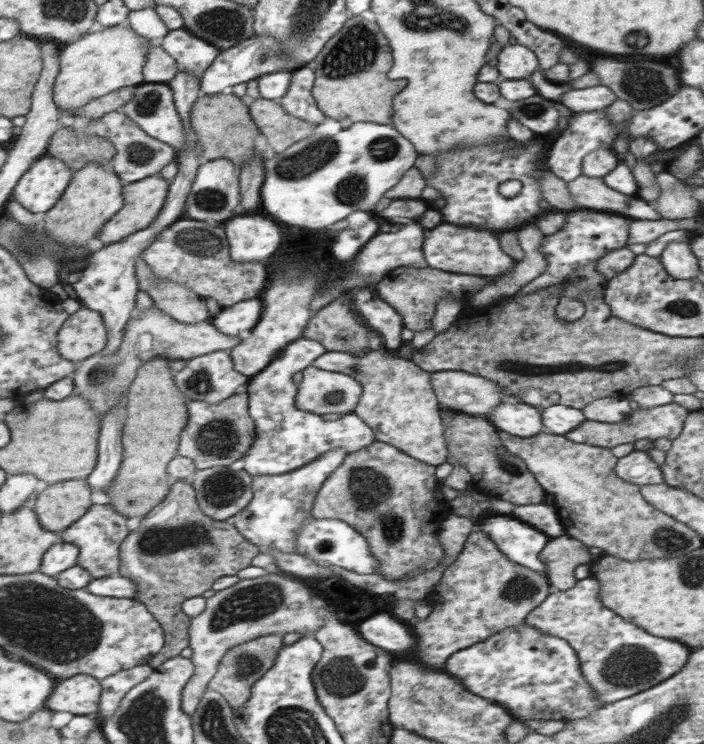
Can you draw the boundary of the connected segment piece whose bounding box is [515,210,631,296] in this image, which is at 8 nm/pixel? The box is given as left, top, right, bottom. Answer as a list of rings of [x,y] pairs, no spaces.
[[[576,210],[570,212],[564,226],[554,234],[544,236],[539,250],[547,265],[545,272],[532,282],[523,286],[515,296],[532,294],[535,290],[547,288],[550,285],[563,284],[577,269],[602,260],[607,254],[618,248],[624,248],[630,241],[630,222],[616,214],[600,214],[600,210]]]

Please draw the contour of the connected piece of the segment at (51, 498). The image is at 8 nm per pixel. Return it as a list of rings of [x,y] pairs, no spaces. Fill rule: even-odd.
[[[88,479],[44,485],[35,505],[40,522],[48,531],[63,534],[94,506],[93,486]]]

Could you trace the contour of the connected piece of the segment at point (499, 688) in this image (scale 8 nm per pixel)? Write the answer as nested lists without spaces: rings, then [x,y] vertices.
[[[528,623],[521,624],[520,626],[511,626],[510,628],[501,630],[499,633],[492,634],[492,637],[489,637],[486,641],[460,650],[459,653],[455,653],[454,655],[447,658],[447,662],[443,670],[446,671],[449,675],[459,679],[460,682],[462,682],[463,685],[474,694],[508,708],[516,720],[521,722],[524,722],[524,720],[530,720],[532,718],[534,720],[575,721],[579,718],[586,718],[589,714],[595,713],[597,710],[600,710],[603,707],[601,700],[597,699],[597,694],[590,686],[587,677],[583,674],[582,663],[579,661],[579,657],[575,653],[574,648],[571,647],[571,644],[564,641],[563,639],[552,637],[550,634],[547,634],[544,631],[541,632],[539,627],[531,626]]]

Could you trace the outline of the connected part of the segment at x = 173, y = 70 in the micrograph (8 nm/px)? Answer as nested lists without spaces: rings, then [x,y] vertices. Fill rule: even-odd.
[[[151,40],[152,50],[148,54],[148,66],[144,72],[148,83],[171,84],[180,72],[178,60],[164,50],[161,41]]]

